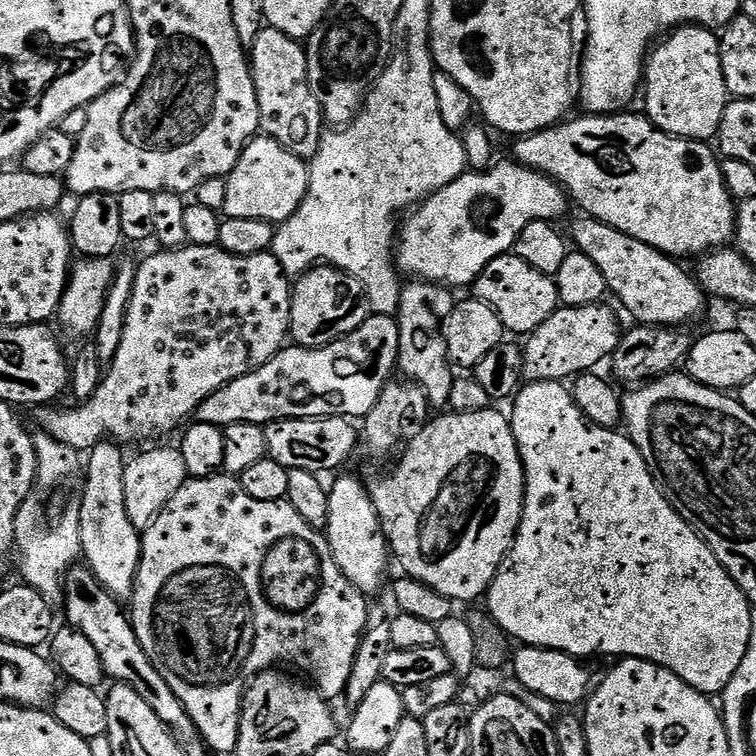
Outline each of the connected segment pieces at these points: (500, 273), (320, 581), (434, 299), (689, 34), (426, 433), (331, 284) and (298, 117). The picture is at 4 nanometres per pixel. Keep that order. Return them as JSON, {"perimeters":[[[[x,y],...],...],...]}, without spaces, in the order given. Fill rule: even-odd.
{"perimeters":[[[[514,254],[494,258],[494,262],[490,262],[490,266],[486,266],[476,280],[474,291],[475,299],[489,304],[504,323],[505,329],[509,333],[517,332],[521,338],[542,326],[542,322],[546,322],[546,318],[550,318],[550,314],[561,307],[555,279],[542,274],[542,270],[534,270],[530,262],[522,262],[522,258]]],[[[227,474],[185,480],[178,494],[166,502],[152,525],[143,529],[140,565],[130,597],[130,619],[142,650],[146,650],[156,663],[156,669],[162,678],[166,678],[170,690],[178,694],[190,718],[194,718],[194,726],[198,726],[205,744],[216,754],[236,751],[241,704],[249,685],[244,678],[236,682],[236,644],[246,644],[246,634],[240,634],[246,632],[246,602],[240,604],[240,590],[250,590],[244,586],[246,562],[260,566],[260,596],[274,612],[284,614],[284,622],[290,618],[296,622],[296,616],[302,618],[304,614],[308,618],[310,612],[324,614],[320,628],[308,632],[310,638],[314,638],[314,650],[308,650],[308,646],[302,650],[302,662],[306,662],[306,666],[301,666],[299,671],[312,676],[311,683],[325,698],[345,695],[360,642],[370,624],[369,597],[355,588],[342,570],[338,570],[327,535],[310,526],[292,504],[284,500],[258,502],[258,498],[246,494],[237,477]],[[284,542],[306,544],[316,560],[314,576],[310,576],[308,584],[304,582],[304,590],[306,586],[312,586],[314,592],[300,608],[278,604],[270,596],[266,580],[268,558]],[[248,552],[252,552],[250,560]],[[238,558],[244,562],[240,570]],[[228,670],[230,682],[234,678],[234,684],[230,686]]],[[[407,281],[401,290],[396,315],[399,326],[397,369],[428,393],[428,402],[433,409],[443,409],[447,405],[454,379],[454,368],[448,359],[446,338],[441,324],[455,308],[456,297],[453,295],[455,293],[445,285],[428,281]]],[[[681,26],[667,33],[645,63],[642,100],[643,96],[643,111],[654,127],[683,140],[711,141],[719,133],[722,114],[730,103],[722,74],[720,36],[699,26]]],[[[488,407],[481,412],[453,412],[449,411],[448,416],[440,416],[429,419],[413,440],[409,440],[399,453],[400,461],[396,464],[393,472],[385,474],[381,480],[376,480],[370,484],[372,501],[380,515],[380,524],[384,527],[384,535],[387,536],[390,545],[390,552],[393,557],[400,559],[403,570],[409,577],[420,580],[434,591],[447,596],[453,602],[459,600],[476,600],[487,593],[492,585],[492,579],[496,576],[496,571],[506,558],[506,554],[512,548],[512,539],[520,529],[520,520],[524,516],[524,463],[520,461],[520,451],[516,445],[516,439],[512,433],[512,425],[509,417],[500,412],[495,412],[495,407]]],[[[317,266],[293,283],[290,336],[299,347],[321,348],[341,340],[346,334],[358,330],[369,315],[367,290],[349,272],[331,266]]],[[[265,28],[254,38],[250,49],[252,81],[258,94],[260,132],[278,142],[300,160],[311,161],[318,154],[320,140],[326,131],[326,121],[314,90],[310,90],[308,54],[299,40],[282,34],[277,28]]]]}

